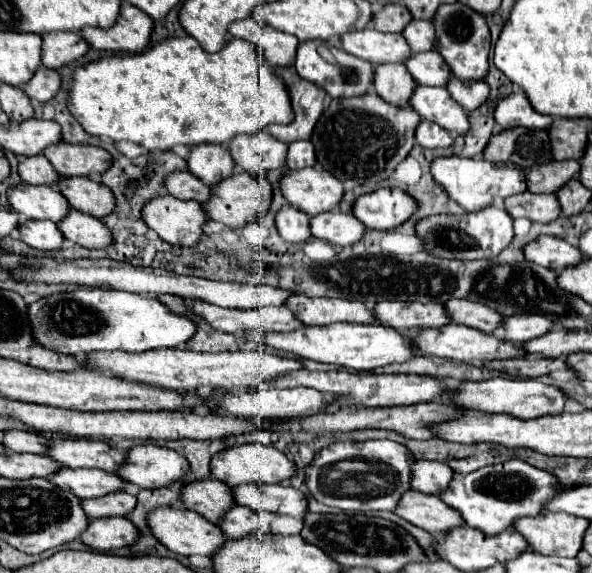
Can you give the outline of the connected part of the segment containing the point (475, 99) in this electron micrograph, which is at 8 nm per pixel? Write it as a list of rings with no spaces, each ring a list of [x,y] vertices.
[[[452,78],[448,82],[448,92],[466,112],[472,112],[488,100],[490,86],[486,82],[460,82],[458,78]]]

